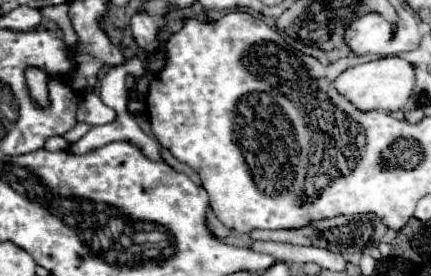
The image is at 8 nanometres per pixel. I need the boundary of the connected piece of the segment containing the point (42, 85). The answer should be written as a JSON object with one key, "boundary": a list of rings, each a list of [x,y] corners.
{"boundary":[[[27,69],[25,71],[25,77],[27,77],[27,85],[31,89],[31,97],[37,101],[37,105],[45,107],[49,101],[47,101],[47,75],[41,71],[41,69]]]}

